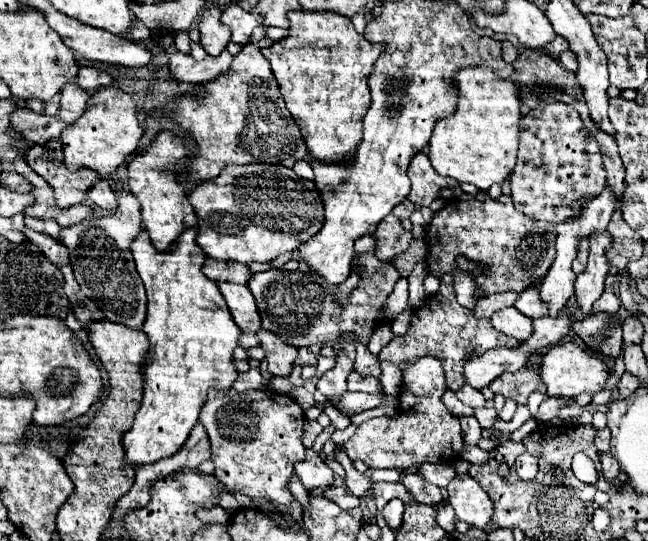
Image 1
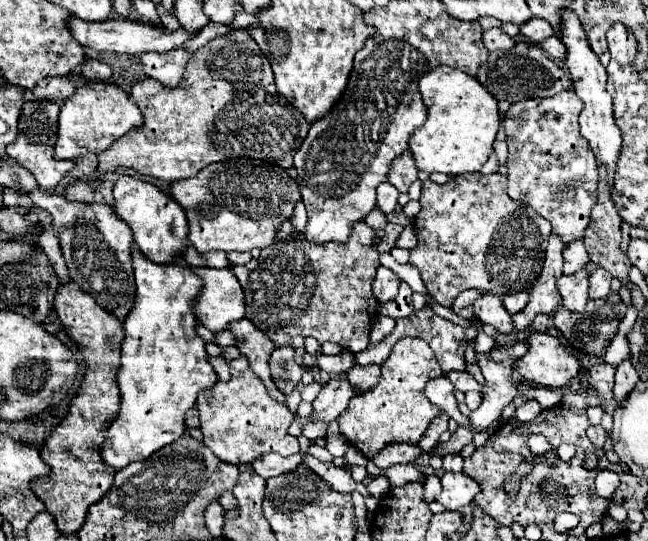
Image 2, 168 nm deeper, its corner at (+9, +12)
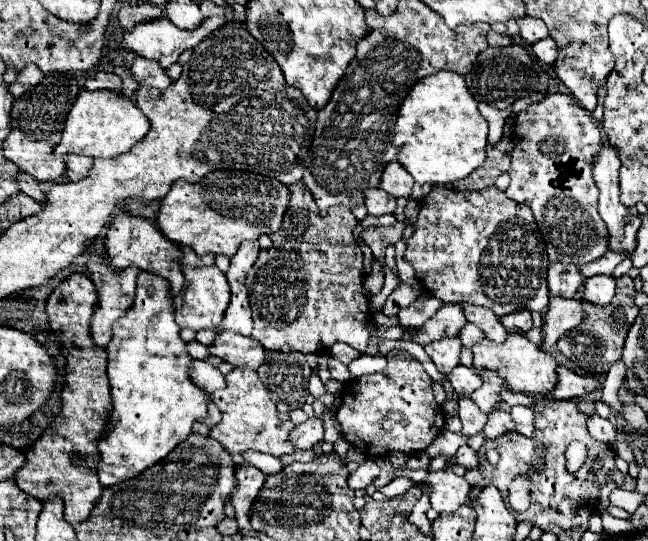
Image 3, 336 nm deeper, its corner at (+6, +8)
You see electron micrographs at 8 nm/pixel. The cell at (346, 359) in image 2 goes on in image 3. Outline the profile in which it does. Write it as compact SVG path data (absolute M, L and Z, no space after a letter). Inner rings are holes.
M329 358L329 372L331 372L333 380L337 380L337 382L341 382L341 384L345 384L345 382L351 380L349 368L347 368L343 362L335 360L335 358Z

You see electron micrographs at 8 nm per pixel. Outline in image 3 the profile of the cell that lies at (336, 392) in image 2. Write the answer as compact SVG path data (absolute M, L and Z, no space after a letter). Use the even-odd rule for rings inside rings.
M317 416L295 426L293 432L289 434L289 442L295 446L295 450L313 450L313 446L319 444L321 440L323 440L323 422Z

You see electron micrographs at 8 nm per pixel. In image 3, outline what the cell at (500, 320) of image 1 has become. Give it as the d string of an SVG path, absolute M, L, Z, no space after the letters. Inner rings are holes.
M463 302L461 306L463 306L463 314L465 314L467 322L473 322L489 340L501 344L507 338L505 328L501 328L501 322L493 312L489 312L487 308L481 308L481 306L467 304L467 302Z

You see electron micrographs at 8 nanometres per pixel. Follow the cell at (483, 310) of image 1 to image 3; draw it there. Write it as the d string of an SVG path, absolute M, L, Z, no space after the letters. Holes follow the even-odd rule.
M445 304L443 308L437 310L437 314L427 320L419 332L411 338L419 346L427 346L435 340L457 336L459 330L465 326L465 314L461 312L461 304Z

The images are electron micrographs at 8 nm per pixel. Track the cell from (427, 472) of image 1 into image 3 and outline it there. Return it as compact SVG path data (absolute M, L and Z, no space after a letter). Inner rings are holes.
M461 446L461 448L457 450L457 462L459 462L461 466L465 466L467 470L469 470L469 468L475 468L475 466L479 464L479 454L477 454L473 448L469 448L469 446Z

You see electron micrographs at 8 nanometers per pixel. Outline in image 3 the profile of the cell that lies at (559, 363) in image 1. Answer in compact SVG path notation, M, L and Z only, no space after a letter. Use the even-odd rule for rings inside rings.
M509 334L503 344L493 344L491 340L483 340L481 344L473 346L473 368L477 374L483 370L495 370L503 380L505 386L511 392L521 392L521 394L545 394L553 390L553 384L557 384L557 364L551 358L551 354L541 352L537 344L533 344L527 336L523 334Z

